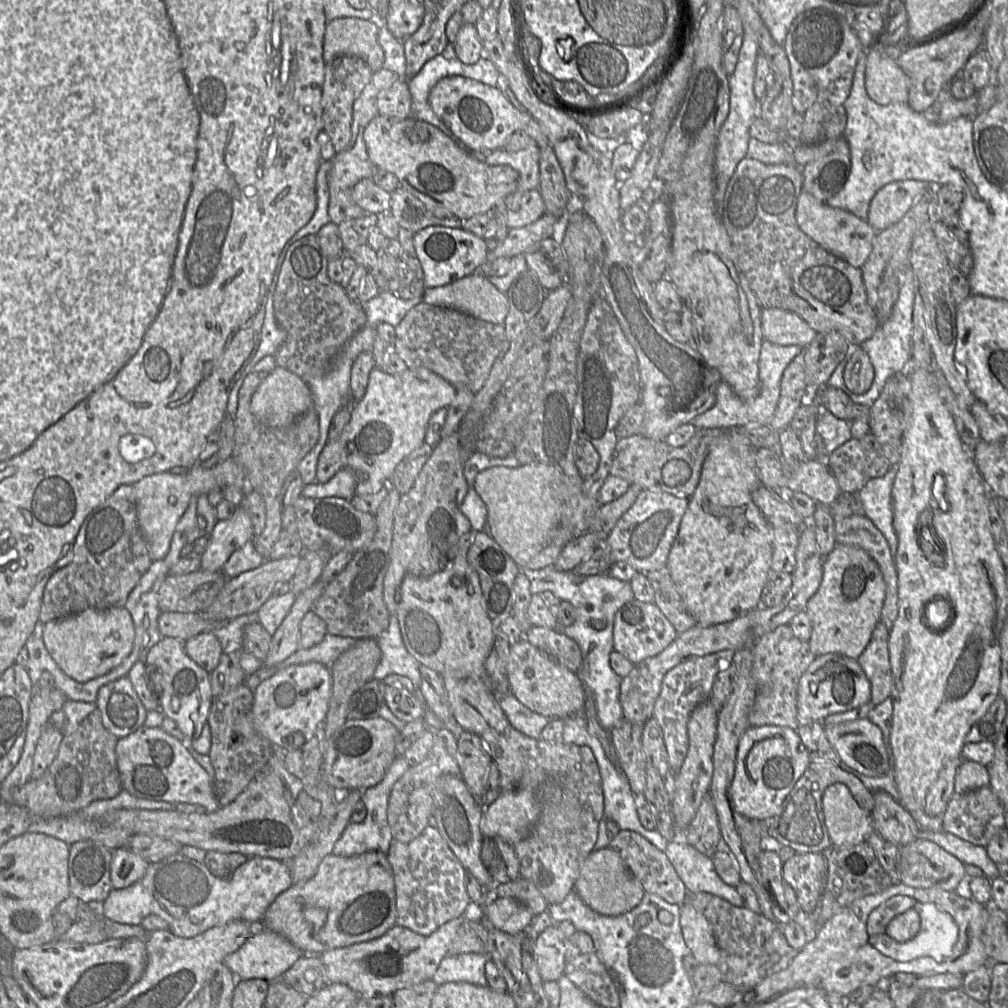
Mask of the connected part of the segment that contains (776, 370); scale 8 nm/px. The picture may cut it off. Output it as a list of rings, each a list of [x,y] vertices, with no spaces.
[[[764,339],[759,359],[760,388],[758,394],[750,400],[743,400],[734,393],[727,383],[721,381],[716,390],[716,401],[714,405],[706,412],[696,416],[691,423],[697,429],[730,429],[737,426],[747,426],[749,424],[769,425],[780,397],[783,372],[803,348],[805,347],[798,345],[782,346]]]

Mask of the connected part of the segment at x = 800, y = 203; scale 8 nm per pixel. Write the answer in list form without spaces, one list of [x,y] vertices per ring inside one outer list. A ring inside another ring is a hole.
[[[804,190],[798,197],[795,217],[804,234],[850,265],[861,268],[869,257],[872,241],[877,232],[866,220],[862,220],[846,210],[830,207]]]

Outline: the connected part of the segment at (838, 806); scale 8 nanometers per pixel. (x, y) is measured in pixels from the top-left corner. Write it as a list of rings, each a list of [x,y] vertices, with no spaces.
[[[835,783],[825,789],[822,795],[822,810],[832,846],[849,846],[866,842],[867,837],[875,831],[871,811],[857,804],[845,784]]]

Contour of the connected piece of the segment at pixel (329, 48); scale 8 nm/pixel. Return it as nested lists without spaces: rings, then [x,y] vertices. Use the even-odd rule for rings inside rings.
[[[355,17],[329,21],[323,42],[323,60],[332,62],[343,55],[358,56],[373,72],[383,68],[384,53],[378,42],[380,23]]]

